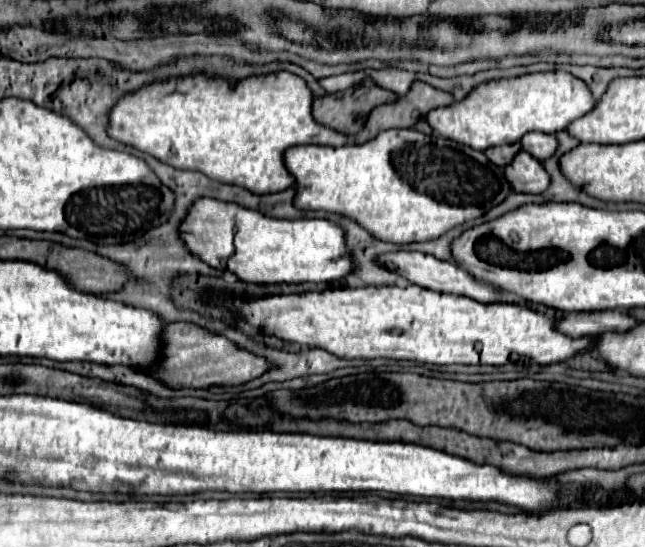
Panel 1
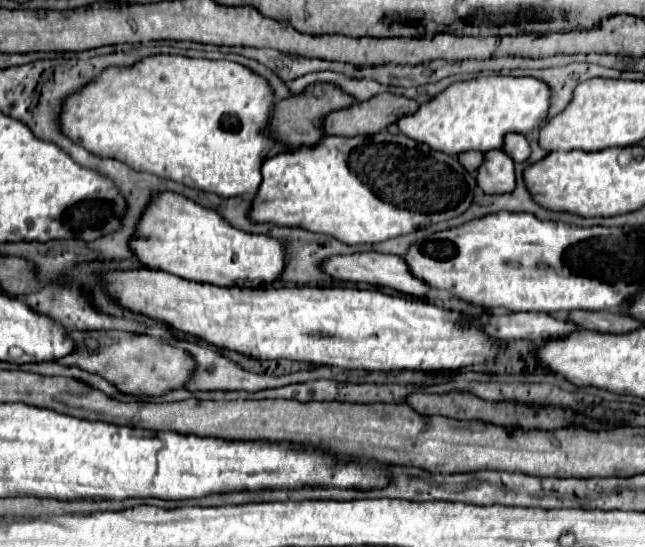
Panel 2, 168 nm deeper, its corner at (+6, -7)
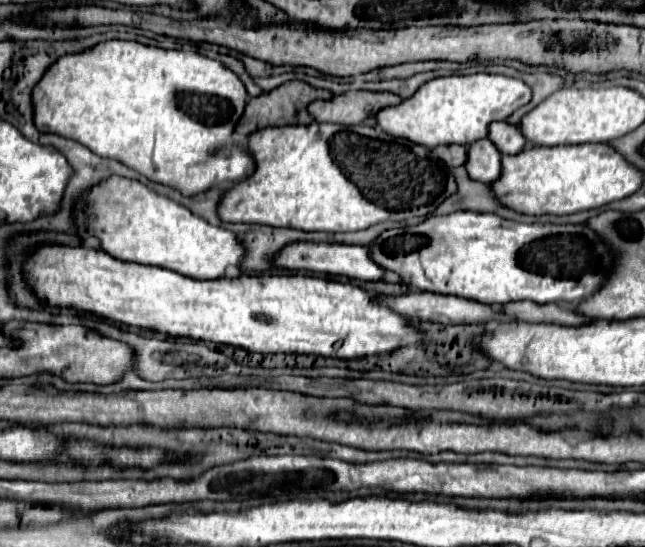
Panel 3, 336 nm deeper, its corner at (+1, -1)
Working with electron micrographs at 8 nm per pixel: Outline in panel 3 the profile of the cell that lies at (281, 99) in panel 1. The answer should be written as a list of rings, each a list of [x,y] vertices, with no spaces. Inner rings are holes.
[[[108,40],[104,44],[94,46],[92,50],[84,52],[84,54],[62,56],[56,64],[50,66],[50,70],[44,74],[44,78],[36,84],[32,96],[34,96],[34,124],[36,124],[36,128],[40,132],[54,132],[54,134],[66,136],[70,140],[78,140],[80,144],[90,148],[94,154],[104,156],[104,158],[122,160],[126,166],[138,170],[148,180],[160,182],[160,184],[166,184],[166,186],[172,186],[172,188],[178,188],[184,196],[206,192],[212,186],[222,184],[222,182],[240,182],[240,180],[248,178],[252,174],[252,170],[256,170],[256,162],[254,162],[252,154],[248,154],[248,150],[244,146],[240,146],[238,142],[234,142],[234,138],[232,138],[232,134],[236,130],[236,124],[240,122],[242,112],[246,108],[246,100],[248,100],[246,86],[228,66],[224,66],[222,62],[212,60],[208,56],[202,56],[198,52],[164,50],[164,48],[158,48],[158,46],[144,46],[140,42]]]

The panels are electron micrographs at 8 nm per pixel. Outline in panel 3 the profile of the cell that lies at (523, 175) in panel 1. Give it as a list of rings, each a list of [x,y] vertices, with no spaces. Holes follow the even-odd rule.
[[[478,140],[468,148],[468,162],[466,162],[468,176],[472,180],[494,184],[502,174],[502,154],[500,150],[488,140]]]

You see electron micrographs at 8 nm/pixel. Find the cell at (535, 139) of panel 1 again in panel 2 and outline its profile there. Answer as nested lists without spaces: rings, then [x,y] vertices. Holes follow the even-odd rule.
[[[509,132],[505,134],[505,142],[503,142],[503,152],[507,156],[513,156],[513,160],[519,164],[519,162],[525,162],[531,154],[531,148],[529,148],[529,142],[525,140],[523,134],[515,134],[515,132]]]

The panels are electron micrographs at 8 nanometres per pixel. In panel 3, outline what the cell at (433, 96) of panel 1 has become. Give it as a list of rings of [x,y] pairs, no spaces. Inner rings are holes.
[[[346,92],[334,96],[332,100],[316,100],[310,104],[310,114],[318,122],[334,122],[334,124],[362,124],[366,118],[378,114],[378,110],[388,106],[398,106],[402,102],[400,96],[392,92]]]

